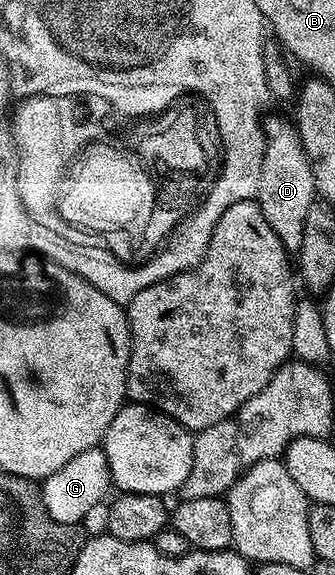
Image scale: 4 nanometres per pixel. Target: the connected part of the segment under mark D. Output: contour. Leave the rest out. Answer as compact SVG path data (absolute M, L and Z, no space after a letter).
M272 116L263 123L265 145L255 201L262 208L262 216L266 216L266 224L270 224L278 240L282 240L284 249L299 252L306 212L310 212L312 203L318 198L313 170L301 144L300 134L289 119L287 121L280 116Z

